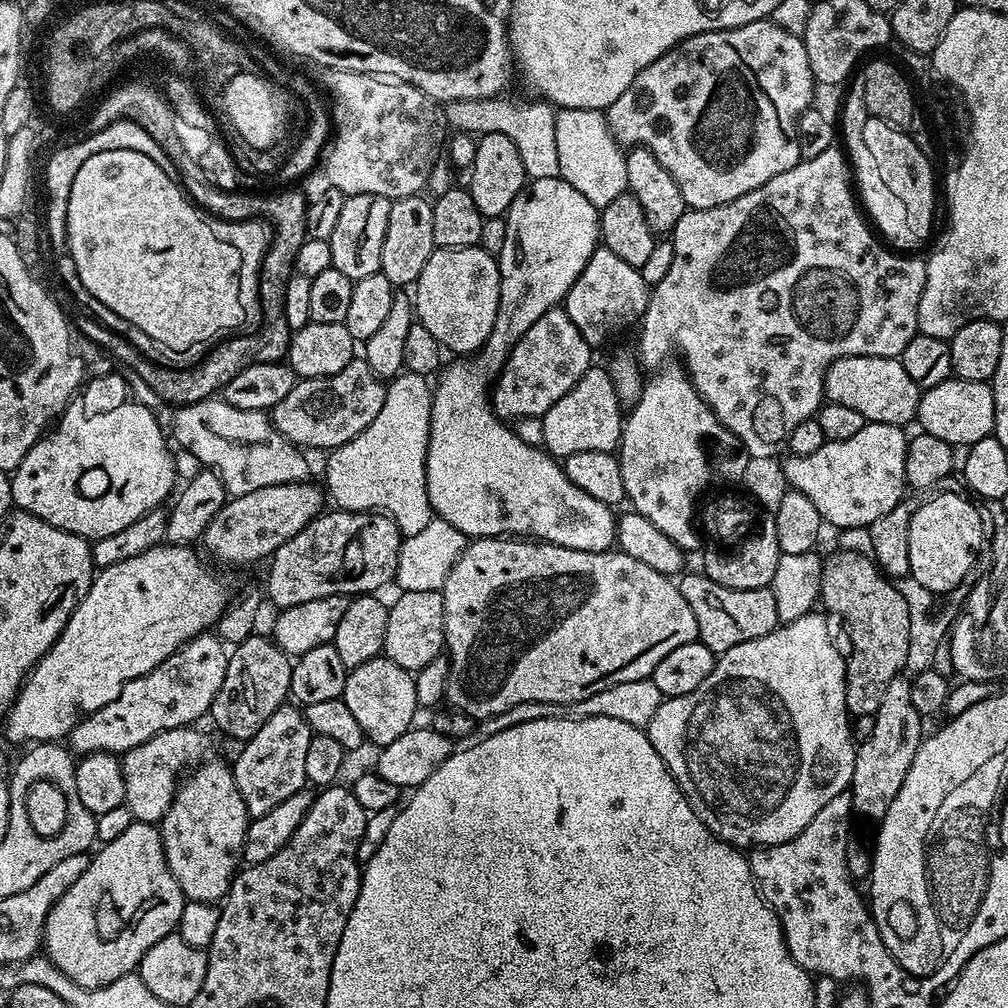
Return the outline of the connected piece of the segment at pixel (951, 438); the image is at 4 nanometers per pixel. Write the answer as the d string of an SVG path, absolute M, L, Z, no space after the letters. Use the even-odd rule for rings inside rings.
M950 378L946 382L938 382L938 386L925 388L920 393L915 423L920 432L930 434L934 438L942 438L942 442L953 446L967 446L982 438L993 435L994 432L994 394L992 385L986 380L962 380Z

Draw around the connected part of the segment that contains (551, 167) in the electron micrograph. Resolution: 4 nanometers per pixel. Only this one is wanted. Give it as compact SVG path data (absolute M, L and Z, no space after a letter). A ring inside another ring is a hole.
M508 98L490 100L450 100L444 108L449 129L460 134L475 134L477 137L501 132L518 146L522 154L524 171L528 180L559 176L558 141L554 134L557 109L543 98L533 99L533 104L514 104Z

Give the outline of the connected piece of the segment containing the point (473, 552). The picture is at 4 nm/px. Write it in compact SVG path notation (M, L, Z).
M485 536L476 538L453 564L449 576L442 589L444 593L444 646L450 666L450 674L446 678L445 701L451 707L470 714L479 722L502 714L514 706L522 706L522 702L550 702L551 704L573 704L582 702L598 690L606 690L610 686L618 686L618 682L634 682L651 677L654 666L686 642L697 639L698 622L694 622L694 610L682 598L680 585L671 576L658 574L651 566L638 562L638 558L630 558L630 554L619 550L607 552L587 552L586 550L570 550L566 546L533 542L528 538L497 538Z

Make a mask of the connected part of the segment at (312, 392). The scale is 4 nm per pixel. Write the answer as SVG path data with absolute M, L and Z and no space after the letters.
M354 358L343 370L338 370L338 374L309 380L297 379L294 390L290 390L278 406L271 408L270 415L273 426L297 448L331 450L362 434L362 430L378 418L378 410L382 410L385 398L385 381L376 376L362 358Z

